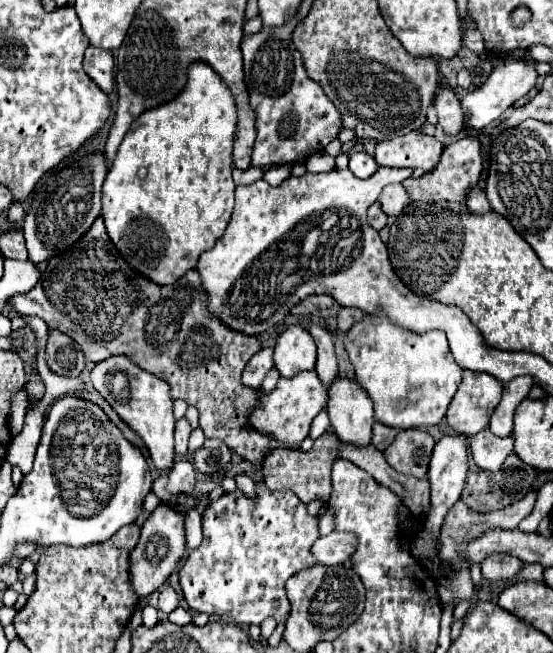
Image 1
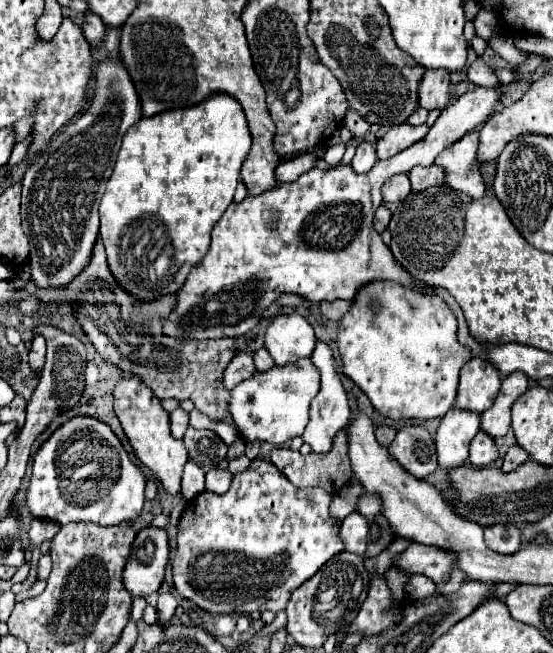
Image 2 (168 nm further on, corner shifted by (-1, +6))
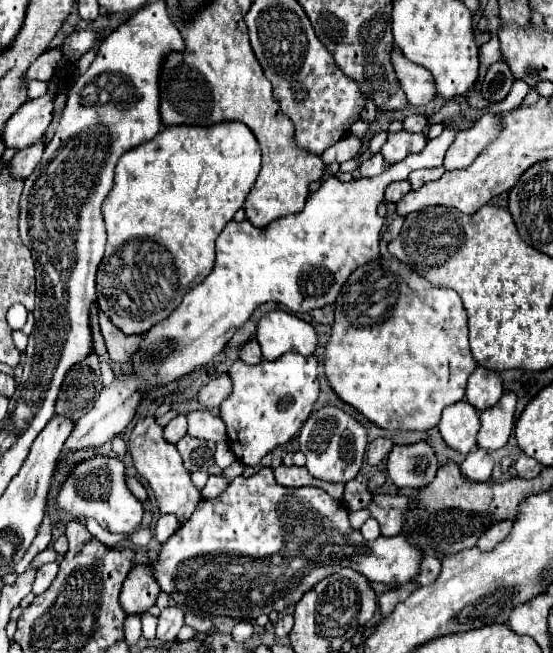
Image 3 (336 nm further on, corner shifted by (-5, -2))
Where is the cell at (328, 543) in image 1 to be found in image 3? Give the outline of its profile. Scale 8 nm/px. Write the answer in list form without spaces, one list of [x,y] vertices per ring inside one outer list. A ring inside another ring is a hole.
[[[369,517],[369,519],[363,523],[361,533],[363,533],[365,539],[377,539],[377,537],[381,535],[381,531],[379,531],[379,523],[377,523],[373,517]]]

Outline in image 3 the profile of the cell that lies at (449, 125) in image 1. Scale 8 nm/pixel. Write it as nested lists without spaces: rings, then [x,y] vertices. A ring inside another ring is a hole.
[[[393,49],[391,61],[395,65],[397,79],[411,105],[427,105],[437,97],[433,77],[431,77],[431,73],[427,73],[427,69],[407,61],[407,57],[403,57],[403,53],[399,53],[399,49]]]

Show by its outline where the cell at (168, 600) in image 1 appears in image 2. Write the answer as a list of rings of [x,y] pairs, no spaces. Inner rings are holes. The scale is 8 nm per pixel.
[[[161,593],[159,599],[157,599],[157,623],[159,625],[169,625],[169,621],[173,619],[175,615],[175,609],[177,609],[177,599],[173,597],[173,593]]]

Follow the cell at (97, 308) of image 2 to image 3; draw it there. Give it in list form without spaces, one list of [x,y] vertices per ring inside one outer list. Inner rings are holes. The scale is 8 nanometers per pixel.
[[[99,311],[99,327],[111,361],[117,365],[129,365],[133,353],[143,341],[143,335],[125,335],[103,311]]]

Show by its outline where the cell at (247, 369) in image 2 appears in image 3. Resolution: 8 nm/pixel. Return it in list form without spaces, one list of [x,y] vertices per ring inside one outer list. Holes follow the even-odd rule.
[[[223,373],[197,393],[197,401],[205,407],[219,407],[227,395],[231,395],[231,377]]]

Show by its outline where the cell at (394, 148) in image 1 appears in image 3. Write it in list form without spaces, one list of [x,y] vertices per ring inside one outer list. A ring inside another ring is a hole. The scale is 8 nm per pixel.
[[[399,131],[399,133],[389,133],[385,145],[381,147],[381,155],[385,163],[399,163],[411,153],[419,153],[427,143],[423,133],[409,133],[409,131]]]

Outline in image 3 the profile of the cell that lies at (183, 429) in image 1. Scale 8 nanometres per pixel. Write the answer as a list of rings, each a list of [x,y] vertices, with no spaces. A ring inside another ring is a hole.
[[[179,415],[175,417],[167,427],[165,427],[165,439],[169,443],[177,443],[179,439],[183,439],[187,433],[187,417],[185,415]]]

